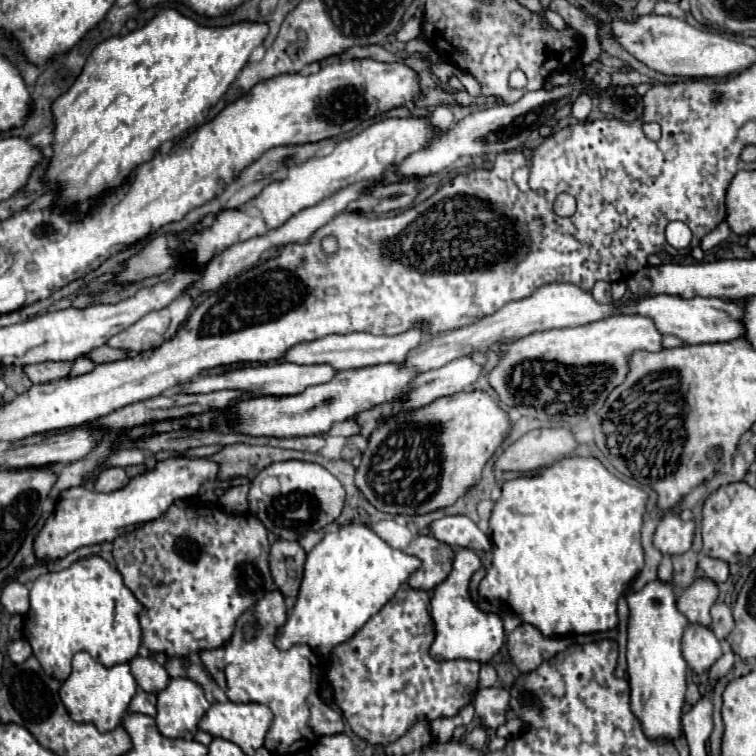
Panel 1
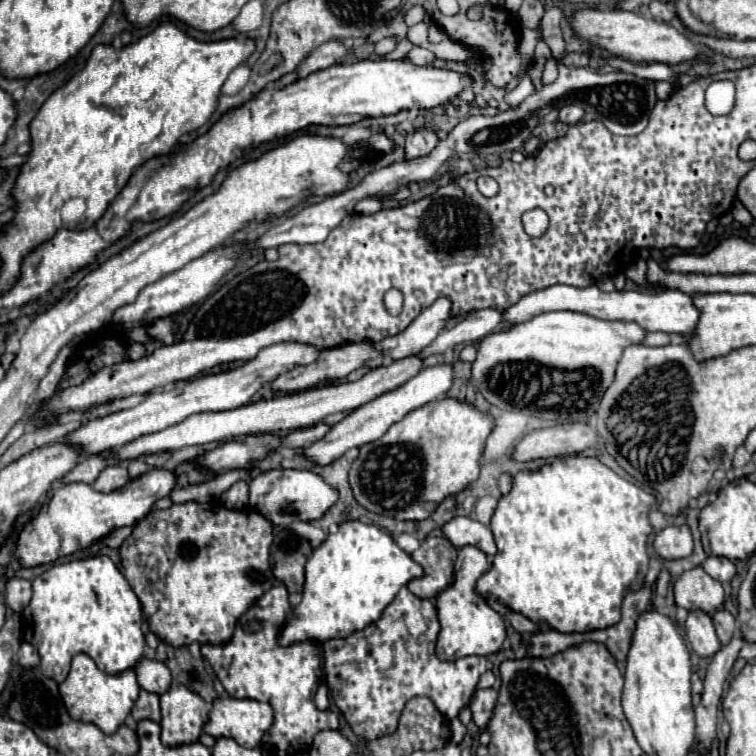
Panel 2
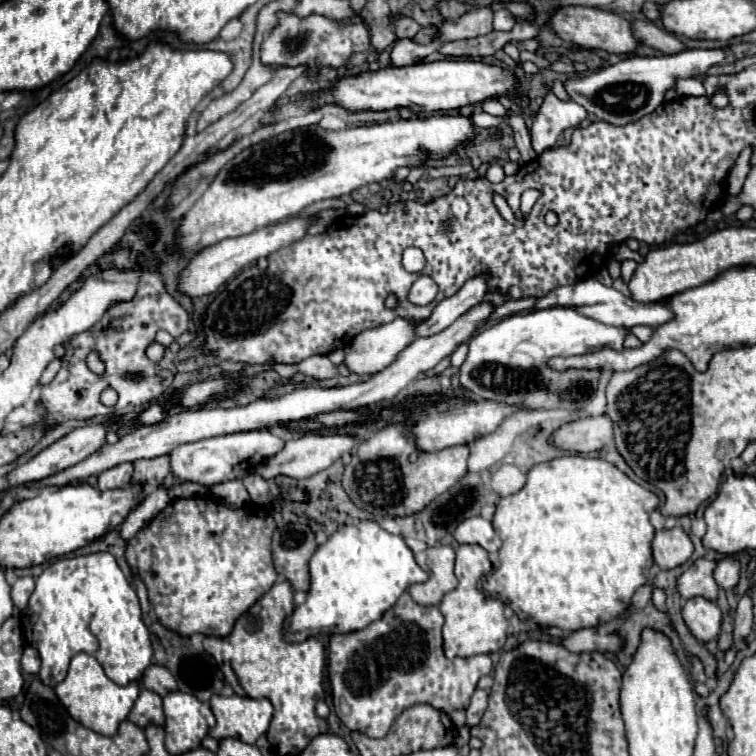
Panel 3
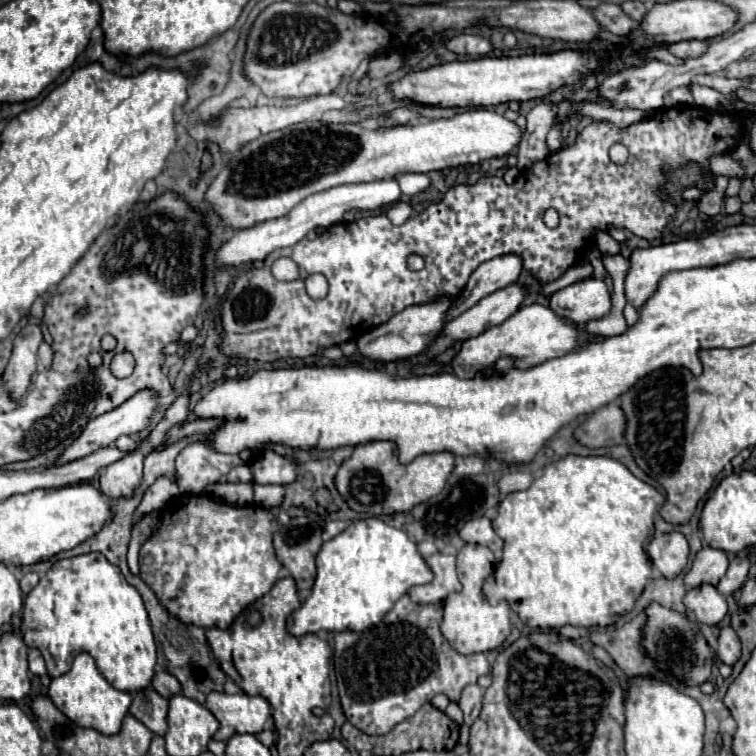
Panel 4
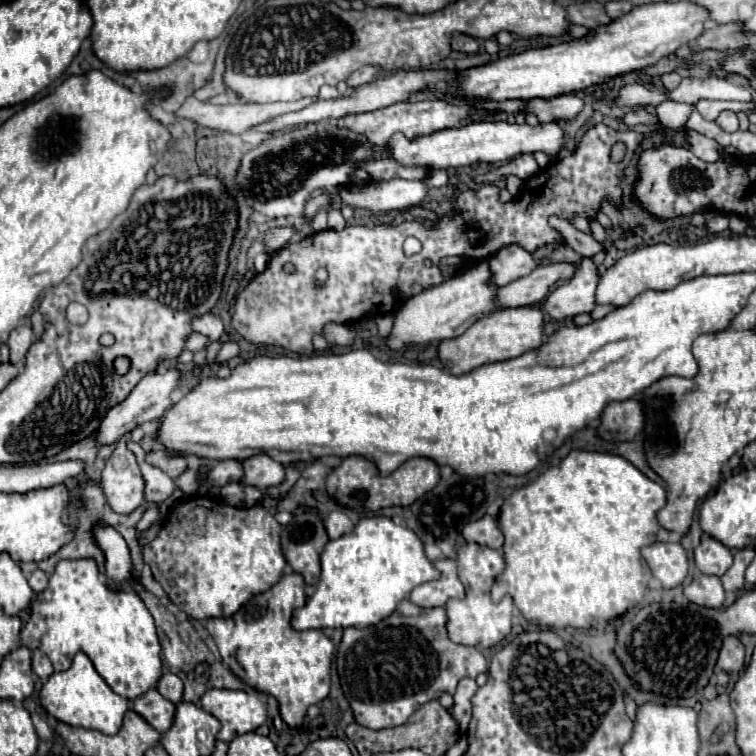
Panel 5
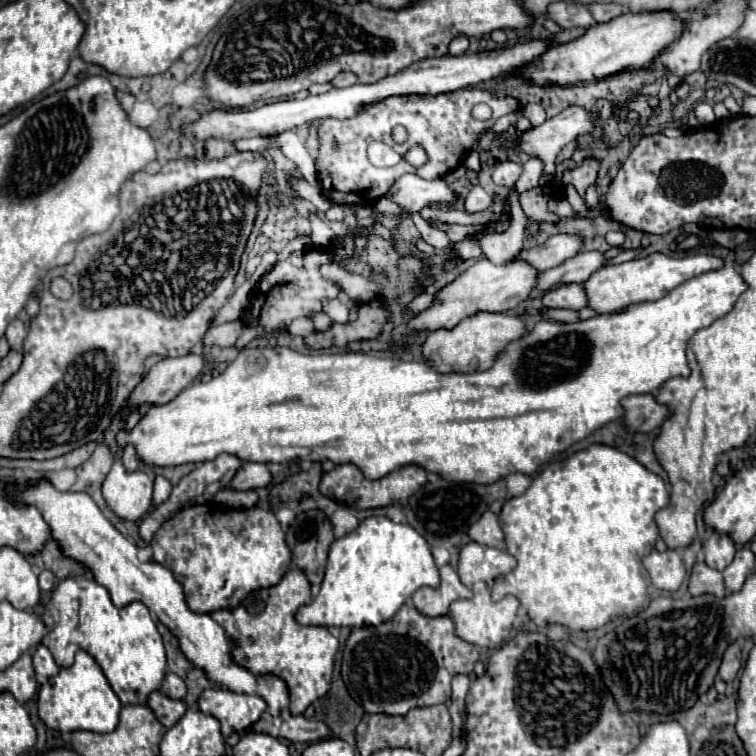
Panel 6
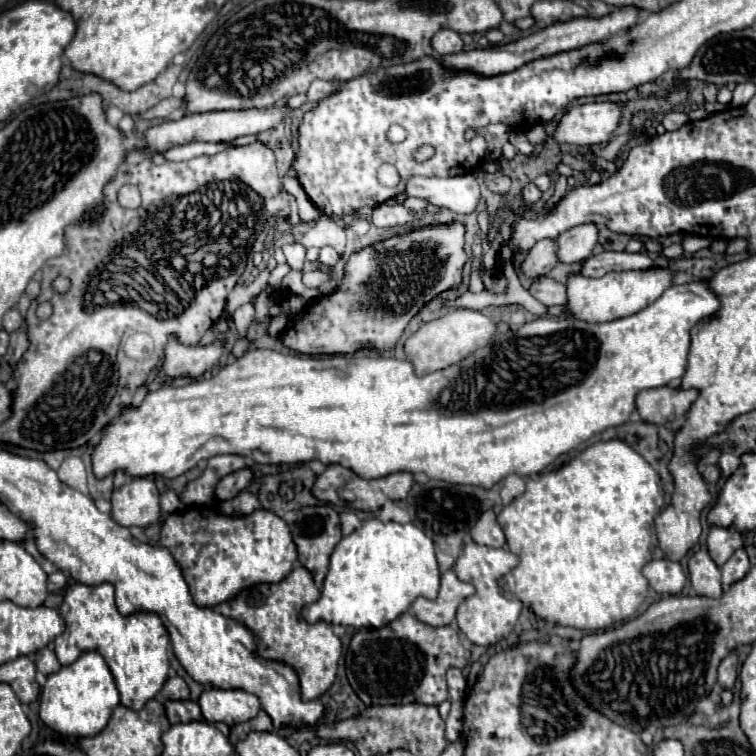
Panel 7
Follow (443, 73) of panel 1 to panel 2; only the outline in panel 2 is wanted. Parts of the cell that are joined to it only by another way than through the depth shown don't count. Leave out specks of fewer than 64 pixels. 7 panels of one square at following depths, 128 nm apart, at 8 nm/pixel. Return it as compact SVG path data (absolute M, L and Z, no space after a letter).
M414 46L414 48L410 50L410 60L412 60L414 64L428 66L428 64L432 64L432 62L436 60L436 56L434 56L434 52L430 52L430 50L426 50L426 48L418 48L418 46Z

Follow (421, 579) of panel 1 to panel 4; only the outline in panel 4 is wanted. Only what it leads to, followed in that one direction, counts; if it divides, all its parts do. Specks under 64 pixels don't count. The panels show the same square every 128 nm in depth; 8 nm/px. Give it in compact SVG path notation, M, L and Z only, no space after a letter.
M432 554L426 558L426 564L434 572L434 580L424 586L410 588L410 598L416 604L430 604L430 602L442 602L448 594L460 592L460 582L456 576L456 558L452 554Z

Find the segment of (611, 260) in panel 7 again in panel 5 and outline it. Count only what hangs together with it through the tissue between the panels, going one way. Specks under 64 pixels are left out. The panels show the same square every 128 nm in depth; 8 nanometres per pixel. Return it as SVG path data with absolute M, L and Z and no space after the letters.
M554 264L536 268L532 274L500 288L500 308L520 308L538 304L558 280L568 280L574 276L574 272L574 264Z

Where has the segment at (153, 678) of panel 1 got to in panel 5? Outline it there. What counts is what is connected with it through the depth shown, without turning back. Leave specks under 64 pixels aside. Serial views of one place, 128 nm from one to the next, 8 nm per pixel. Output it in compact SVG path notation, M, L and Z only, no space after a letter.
M164 672L162 678L158 680L156 690L158 690L166 700L170 700L170 702L176 704L176 702L182 700L184 686L182 686L182 680L180 680L176 674L172 674L172 672Z

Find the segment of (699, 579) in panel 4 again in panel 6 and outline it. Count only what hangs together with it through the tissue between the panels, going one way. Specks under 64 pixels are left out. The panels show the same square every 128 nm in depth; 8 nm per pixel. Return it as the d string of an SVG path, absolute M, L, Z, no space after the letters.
M710 532L704 542L704 562L710 566L710 568L716 568L716 570L724 570L732 560L734 560L734 542L726 536L726 534L718 534L718 532Z

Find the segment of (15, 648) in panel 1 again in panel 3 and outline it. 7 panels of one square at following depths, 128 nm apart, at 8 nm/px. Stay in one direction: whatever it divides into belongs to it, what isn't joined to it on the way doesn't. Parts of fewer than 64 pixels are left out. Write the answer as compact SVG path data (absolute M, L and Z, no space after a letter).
M26 646L24 648L24 656L22 656L22 668L30 674L38 674L40 670L40 654L36 652L36 648Z

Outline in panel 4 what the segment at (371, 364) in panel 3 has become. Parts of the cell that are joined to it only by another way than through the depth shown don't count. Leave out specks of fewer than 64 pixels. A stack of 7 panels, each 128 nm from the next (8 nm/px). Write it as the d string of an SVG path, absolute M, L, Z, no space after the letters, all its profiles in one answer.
M438 298L432 304L420 304L420 306L408 306L404 312L398 312L392 316L386 324L380 324L372 330L368 330L364 336L356 340L358 352L366 360L374 362L392 362L392 360L402 360L420 354L442 330L444 326L444 312L450 308L454 300L450 298Z

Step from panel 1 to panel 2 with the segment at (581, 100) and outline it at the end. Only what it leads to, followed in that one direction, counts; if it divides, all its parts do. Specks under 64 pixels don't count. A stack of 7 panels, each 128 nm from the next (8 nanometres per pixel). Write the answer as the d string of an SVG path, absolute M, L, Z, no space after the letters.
M564 106L560 110L560 120L566 124L578 124L582 120L582 108L580 106Z

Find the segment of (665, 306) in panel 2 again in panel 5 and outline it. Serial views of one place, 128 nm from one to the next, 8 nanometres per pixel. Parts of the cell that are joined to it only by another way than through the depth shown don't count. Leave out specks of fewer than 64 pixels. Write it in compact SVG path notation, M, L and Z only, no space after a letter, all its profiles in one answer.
M582 258L576 264L574 278L548 294L544 310L556 320L574 318L578 314L590 314L596 308L594 298L596 286L598 286L596 266L592 264L590 258Z

